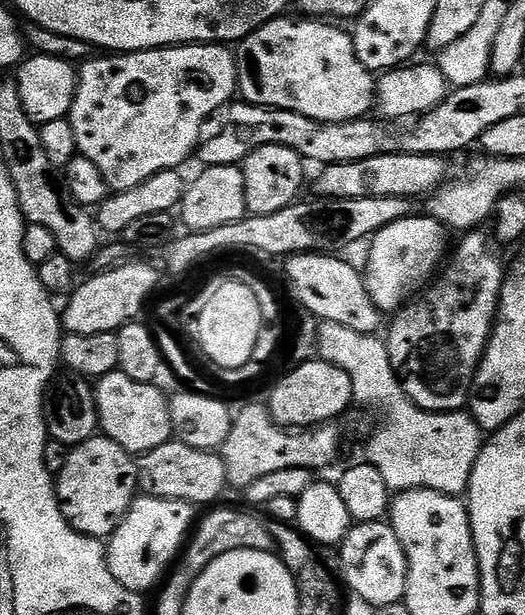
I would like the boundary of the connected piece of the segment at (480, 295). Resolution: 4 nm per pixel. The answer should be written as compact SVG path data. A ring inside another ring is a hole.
M469 232L462 237L465 239L458 244L457 251L455 246L447 265L440 271L436 281L420 297L396 311L394 318L397 319L389 330L387 345L393 370L397 373L397 379L401 382L405 395L420 410L461 412L468 407L469 389L473 387L473 377L481 359L485 357L485 346L489 343L493 323L497 320L497 306L501 302L501 285L505 282L507 273L506 267L504 265L501 267L500 256L489 247L490 235L481 233Z

